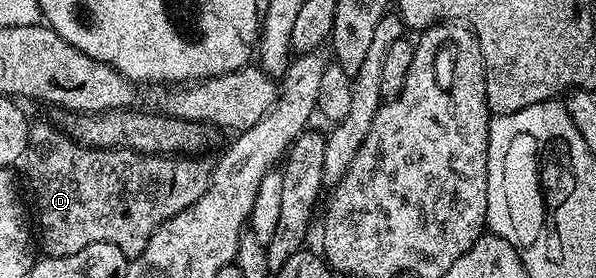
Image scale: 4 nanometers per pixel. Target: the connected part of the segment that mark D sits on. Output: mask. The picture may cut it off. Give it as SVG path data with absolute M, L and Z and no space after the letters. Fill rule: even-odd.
M46 120L33 121L30 124L24 157L24 188L32 205L36 244L37 247L38 244L42 247L43 257L76 254L76 250L84 250L84 246L92 246L96 242L120 246L127 258L139 256L144 246L148 246L148 238L152 238L157 228L168 218L188 210L188 206L196 203L210 185L212 164L211 161L202 160L206 158L145 156L142 152L129 152L126 148L86 148L51 121L50 124Z

